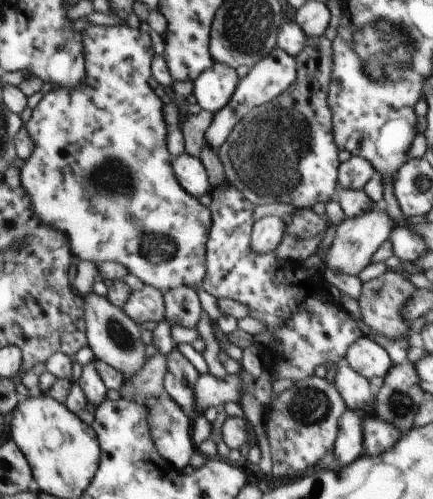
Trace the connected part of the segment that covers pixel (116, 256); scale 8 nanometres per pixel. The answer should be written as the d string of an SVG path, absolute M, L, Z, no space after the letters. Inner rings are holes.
M127 23L115 26L88 26L81 33L85 54L85 77L80 86L74 88L53 87L32 109L32 116L24 124L34 148L26 164L20 168L20 185L26 191L35 215L49 227L67 235L72 255L88 262L117 262L127 268L128 273L139 277L144 284L150 285L160 292L174 290L179 286L187 286L197 291L202 289L206 274L206 243L211 229L212 215L209 208L203 206L198 198L189 195L175 177L166 137L168 127L165 123L164 102L149 85L151 79L151 63L153 63L153 46L147 28L132 29ZM85 217L93 221L93 227L85 227Z

